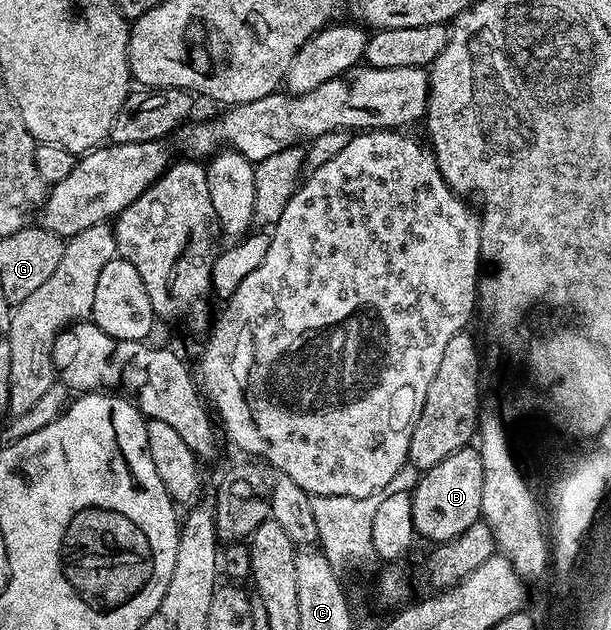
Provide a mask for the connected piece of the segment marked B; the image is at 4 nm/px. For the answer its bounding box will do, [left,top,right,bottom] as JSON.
[411,446,483,544]

